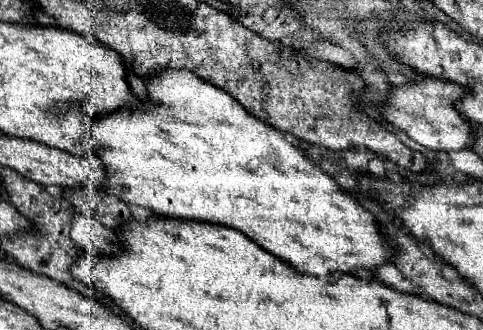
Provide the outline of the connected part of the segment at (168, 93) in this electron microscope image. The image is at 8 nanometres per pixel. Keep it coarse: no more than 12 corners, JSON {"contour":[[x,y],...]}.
{"contour":[[188,70],[86,124],[104,190],[300,274],[386,264],[368,214]]}

